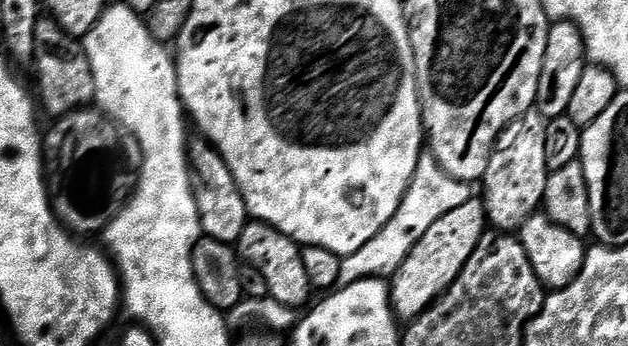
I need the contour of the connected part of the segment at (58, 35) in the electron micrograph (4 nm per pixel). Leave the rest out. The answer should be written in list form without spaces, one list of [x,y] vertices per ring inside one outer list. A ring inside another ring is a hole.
[[[48,17],[38,18],[37,24],[35,25],[35,41],[37,42],[37,44],[35,45],[35,53],[33,54],[32,66],[34,68],[37,67],[37,91],[35,87],[35,95],[39,100],[40,110],[44,112],[44,114],[46,111],[47,114],[53,115],[52,117],[60,117],[62,115],[66,115],[67,113],[71,113],[72,111],[79,111],[88,108],[90,104],[92,104],[94,100],[96,100],[97,94],[95,93],[95,77],[91,73],[91,61],[87,57],[84,46],[82,46],[82,44],[78,42],[78,40],[72,39],[71,36],[67,34],[66,31],[63,30],[63,28],[59,26],[56,21]]]

